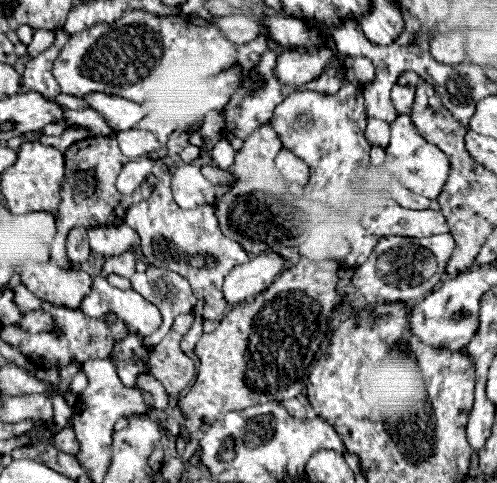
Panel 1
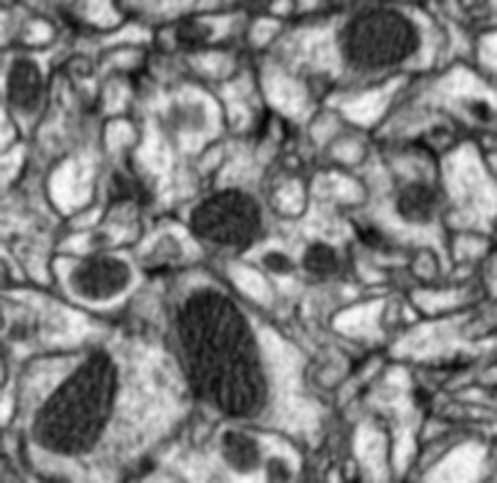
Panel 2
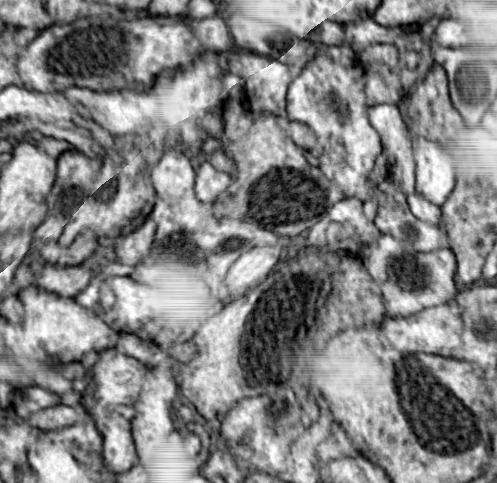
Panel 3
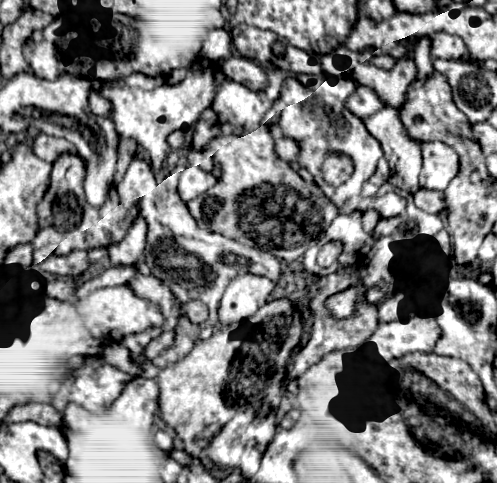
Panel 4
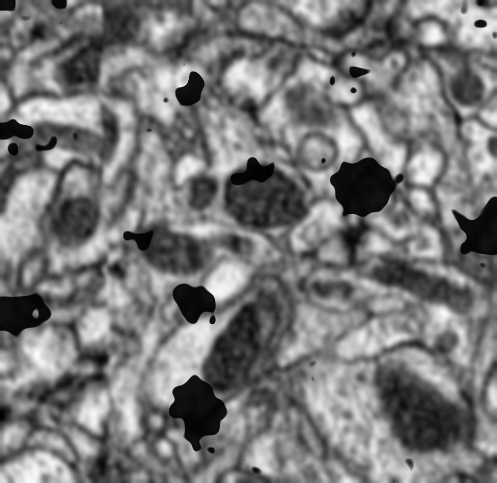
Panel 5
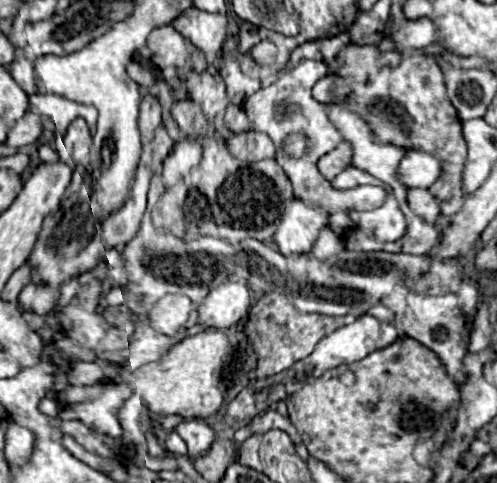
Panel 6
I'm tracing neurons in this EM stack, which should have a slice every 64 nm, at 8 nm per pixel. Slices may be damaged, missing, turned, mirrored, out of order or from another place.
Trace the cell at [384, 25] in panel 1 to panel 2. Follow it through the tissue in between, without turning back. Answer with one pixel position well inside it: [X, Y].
[97, 10]

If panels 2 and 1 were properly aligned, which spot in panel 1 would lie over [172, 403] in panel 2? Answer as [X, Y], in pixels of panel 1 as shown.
[321, 390]

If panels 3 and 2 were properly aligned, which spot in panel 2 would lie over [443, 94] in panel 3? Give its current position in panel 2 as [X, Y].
[54, 102]

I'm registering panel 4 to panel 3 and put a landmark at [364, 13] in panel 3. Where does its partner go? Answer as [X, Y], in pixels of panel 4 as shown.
[334, 39]

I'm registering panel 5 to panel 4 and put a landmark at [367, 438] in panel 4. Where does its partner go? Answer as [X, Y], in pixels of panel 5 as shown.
[353, 436]

